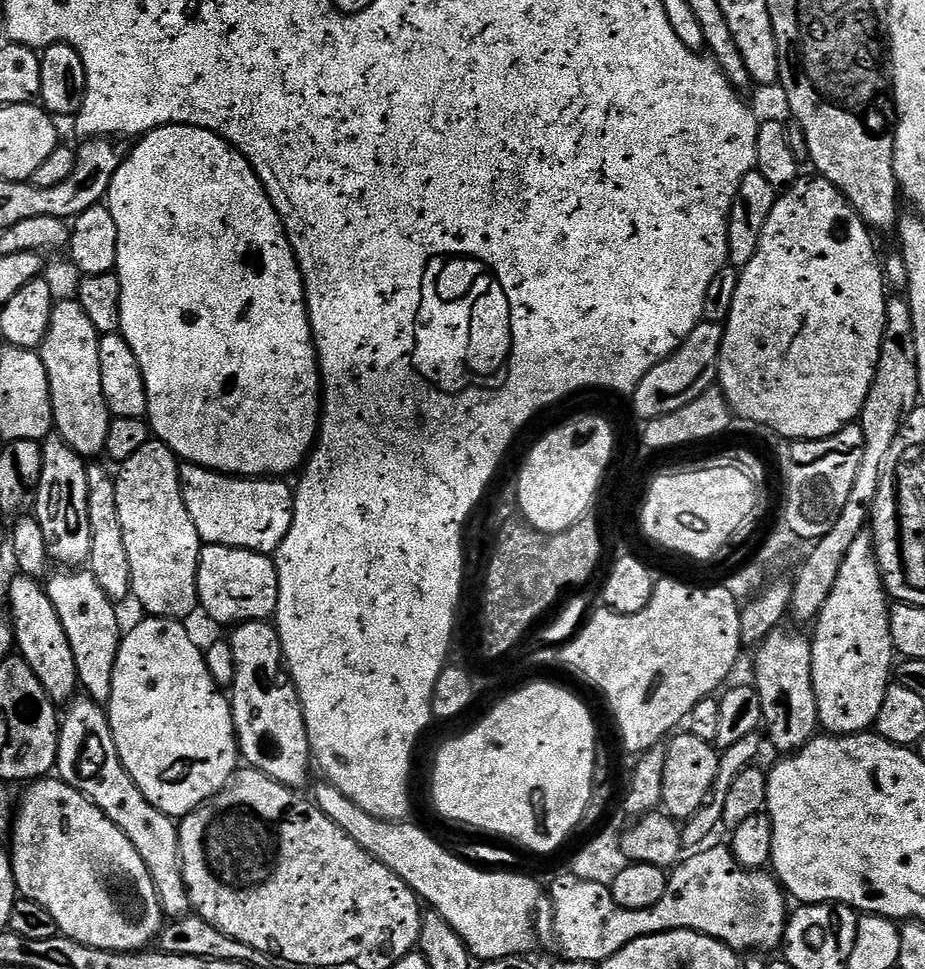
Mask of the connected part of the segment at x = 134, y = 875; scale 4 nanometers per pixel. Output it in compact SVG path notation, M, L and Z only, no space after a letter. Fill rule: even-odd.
M59 778L33 780L25 788L28 789L24 797L21 800L19 797L15 805L10 829L10 855L17 893L50 910L50 918L54 918L57 929L71 940L98 950L138 952L147 949L151 945L148 943L159 937L166 917L158 890L154 890L154 878L150 878L142 854L134 850L134 842L130 842L94 802Z

